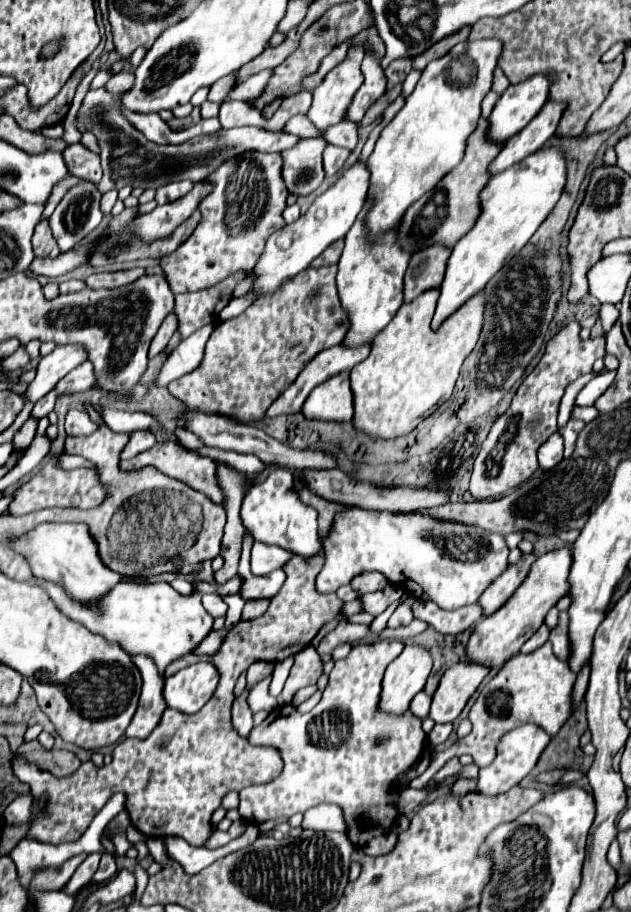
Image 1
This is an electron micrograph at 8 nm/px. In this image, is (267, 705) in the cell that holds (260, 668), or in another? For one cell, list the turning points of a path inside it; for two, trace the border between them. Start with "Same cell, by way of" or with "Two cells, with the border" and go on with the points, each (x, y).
Two cells, with the border (248, 692), (250, 692), (251, 689), (255, 687), (255, 685), (257, 685), (257, 683), (263, 681), (263, 679), (267, 678), (268, 676), (271, 676)

